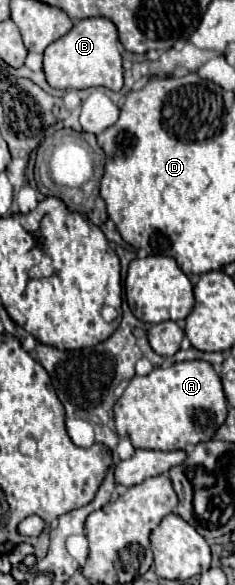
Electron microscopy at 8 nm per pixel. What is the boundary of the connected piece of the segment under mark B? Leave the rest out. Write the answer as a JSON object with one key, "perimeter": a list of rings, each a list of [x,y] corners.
{"perimeter":[[[107,18],[77,20],[75,26],[65,36],[61,36],[59,40],[55,40],[45,48],[43,72],[51,88],[69,90],[69,88],[103,86],[113,92],[119,92],[123,86],[123,68],[115,24]]]}

